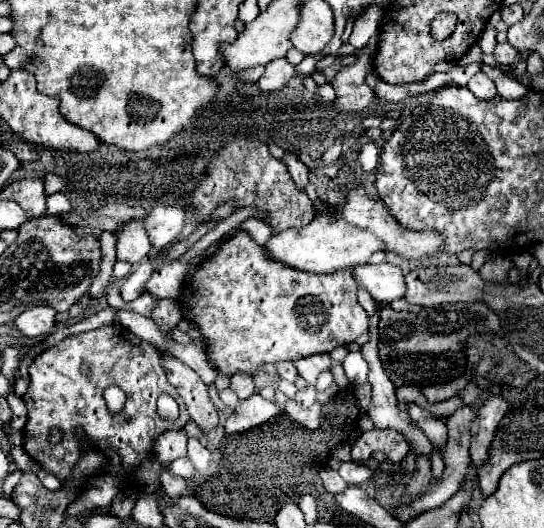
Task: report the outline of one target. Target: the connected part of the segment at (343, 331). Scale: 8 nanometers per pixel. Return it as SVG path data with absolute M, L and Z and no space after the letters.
M239 232L235 238L225 242L211 260L193 272L193 278L183 292L181 308L191 310L193 324L207 338L209 346L205 350L219 374L253 374L263 364L279 360L295 362L311 354L331 352L335 346L355 342L367 330L367 312L357 302L357 284L351 270L337 270L333 274L301 274L301 270L277 266L277 262L265 254L265 248L247 232Z

